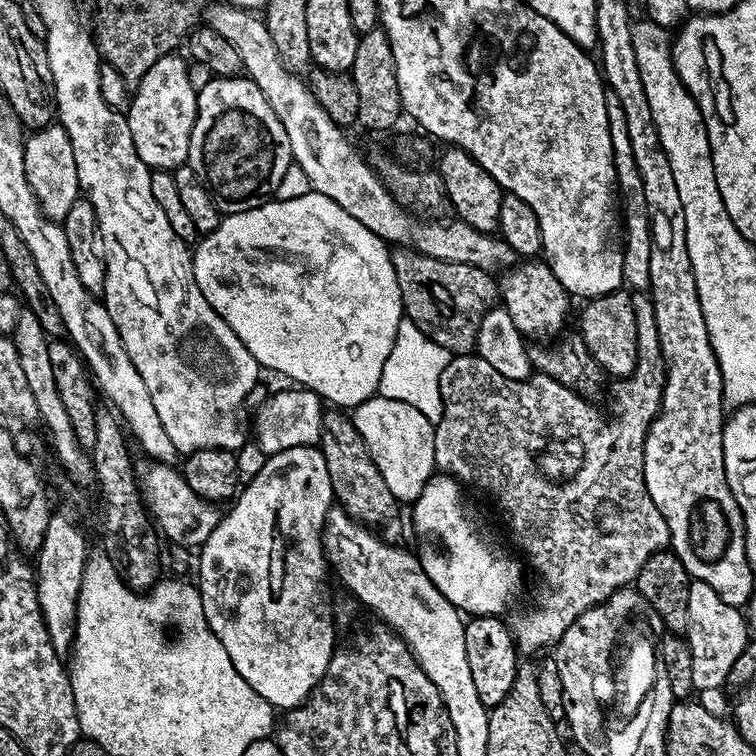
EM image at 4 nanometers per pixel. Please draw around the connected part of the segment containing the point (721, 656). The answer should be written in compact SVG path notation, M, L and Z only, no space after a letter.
M691 581L686 639L690 650L690 671L697 693L725 687L734 662L738 662L738 654L742 654L750 643L748 631L750 625L741 609L722 602L722 598L718 598L716 591L706 586L706 582Z

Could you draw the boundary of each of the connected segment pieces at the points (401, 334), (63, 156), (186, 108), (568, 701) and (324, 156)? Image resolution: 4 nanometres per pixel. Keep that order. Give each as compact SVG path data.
M401 320L398 334L394 338L394 346L390 350L390 358L386 358L386 366L382 366L379 395L406 402L414 406L414 410L422 410L422 414L426 414L430 421L439 420L444 409L440 379L449 359L448 351L434 343L426 334L422 334L422 330L418 330L418 326L412 320Z
M59 122L35 129L29 136L32 137L23 141L26 181L44 215L52 221L63 222L66 214L70 214L70 206L82 196L78 166L74 166L74 146L70 146L70 138Z
M169 54L158 58L135 85L132 103L128 105L130 138L134 138L138 158L152 170L173 171L188 159L190 134L196 121L197 93L194 86L190 86L189 61L181 56Z
M633 587L620 588L609 599L583 611L553 647L552 659L561 676L564 720L572 734L576 728L596 728L596 720L606 710L602 700L612 690L610 658L616 640L634 607L641 603Z
M230 2L212 4L204 12L203 23L222 34L222 38L238 50L238 58L242 58L248 79L256 83L258 90L262 90L266 102L270 102L270 110L274 110L278 122L282 122L282 130L286 130L286 138L290 138L292 159L305 171L313 191L332 198L342 210L358 219L362 226L385 243L412 248L424 256L446 262L478 266L478 270L493 274L511 269L517 263L516 251L499 235L479 232L474 230L474 226L455 218L417 218L395 204L371 165L356 153L355 146L344 137L345 129L329 118L327 110L315 100L307 83L301 77L299 80L296 77L299 75L287 68L282 58L278 58L274 38L270 38L270 30L255 11L236 8Z

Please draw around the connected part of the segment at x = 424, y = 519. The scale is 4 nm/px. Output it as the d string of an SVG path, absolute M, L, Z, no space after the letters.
M436 474L433 475L432 479L429 480L427 486L422 490L422 494L415 500L411 505L412 508L412 520L410 516L410 524L417 528L424 536L433 536L434 539L440 540L440 544L444 547L444 557L440 557L436 552L428 552L425 556L422 556L422 563L424 566L424 573L430 577L434 582L434 586L438 586L438 590L451 602L455 608L459 608L461 613L471 614L472 616L500 616L503 613L503 608L507 606L508 600L512 600L520 592L520 587L524 584L524 576L520 573L520 564L516 560L512 560L512 556L504 548L499 548L500 540L492 533L492 528L487 524L486 521L480 517L480 512L476 508L471 508L468 505L468 500L464 497L465 489L462 487L459 480L454 476L447 474Z

